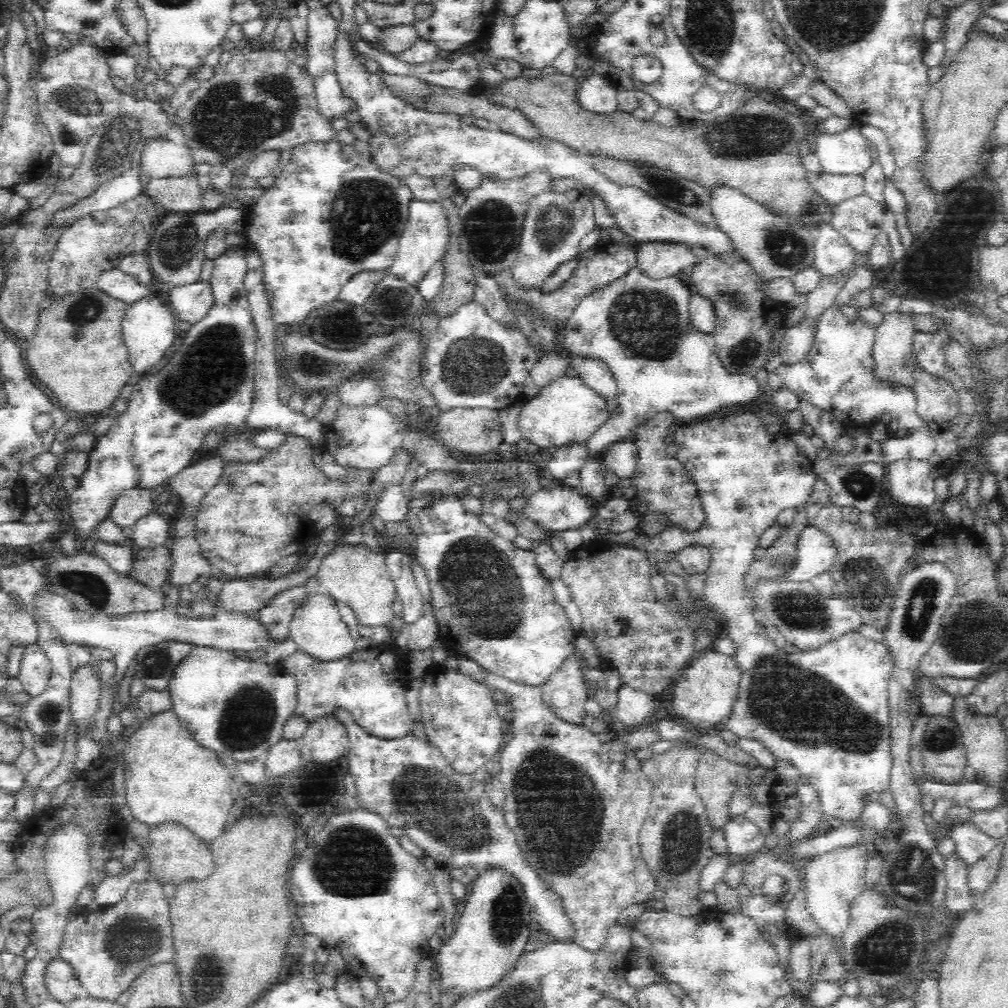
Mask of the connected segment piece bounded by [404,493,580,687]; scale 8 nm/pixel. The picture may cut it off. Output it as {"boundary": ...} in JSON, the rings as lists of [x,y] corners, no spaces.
{"boundary":[[[424,493],[413,496],[412,500],[409,500],[408,505],[409,507],[404,521],[415,536],[416,561],[424,569],[430,583],[431,607],[433,608],[435,621],[437,622],[437,638],[444,650],[450,653],[458,652],[462,656],[466,656],[470,660],[482,665],[482,667],[486,668],[492,674],[502,676],[511,682],[534,687],[542,687],[555,672],[558,672],[562,668],[562,664],[572,658],[572,656],[580,657],[577,654],[578,631],[573,629],[564,608],[556,601],[551,581],[544,575],[544,572],[540,569],[540,565],[538,565],[538,561],[536,561],[534,547],[529,550],[517,548],[512,541],[499,536],[493,530],[493,527],[488,527],[482,523],[480,516],[466,511],[462,503],[460,503],[460,498],[457,496]]]}

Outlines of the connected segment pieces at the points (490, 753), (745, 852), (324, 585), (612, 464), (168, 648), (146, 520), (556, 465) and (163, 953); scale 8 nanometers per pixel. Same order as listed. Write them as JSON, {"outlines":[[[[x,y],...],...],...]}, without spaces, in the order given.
{"outlines":[[[[433,667],[424,677],[424,686],[420,693],[421,729],[432,744],[436,744],[446,761],[459,773],[472,775],[480,766],[493,765],[502,746],[503,728],[492,694],[488,687],[474,683],[470,677],[456,670]]],[[[743,815],[735,820],[730,820],[723,829],[724,839],[726,840],[727,856],[732,858],[750,858],[757,856],[765,851],[763,843],[765,837],[760,834],[760,830],[754,826],[748,818]]],[[[364,544],[337,545],[321,560],[314,577],[322,591],[330,594],[336,602],[344,602],[364,627],[389,626],[395,617],[392,604],[397,590],[387,568],[385,554],[374,553]]],[[[634,440],[611,444],[601,453],[600,458],[607,470],[612,470],[623,483],[627,483],[636,472],[638,445]]],[[[172,641],[142,648],[135,656],[136,662],[134,662],[133,672],[134,681],[146,687],[146,691],[168,691],[172,680],[175,678],[175,672],[179,664],[192,652],[193,648],[191,644]]],[[[148,513],[128,531],[128,540],[136,549],[148,549],[170,542],[170,521],[161,515]]],[[[567,444],[557,448],[547,467],[554,478],[564,479],[572,472],[578,472],[590,458],[592,456],[586,444]]],[[[153,880],[132,881],[120,902],[102,907],[96,916],[68,914],[56,958],[70,965],[88,997],[116,1001],[146,966],[173,962],[168,913],[163,885]]]]}

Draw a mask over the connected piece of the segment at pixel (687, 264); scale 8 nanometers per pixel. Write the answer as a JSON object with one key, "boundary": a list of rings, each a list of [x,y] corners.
{"boundary":[[[677,241],[640,243],[637,263],[651,278],[679,277],[698,262],[690,244]]]}

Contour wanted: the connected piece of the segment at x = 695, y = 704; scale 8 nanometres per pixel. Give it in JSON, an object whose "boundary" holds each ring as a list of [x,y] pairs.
{"boundary":[[[710,647],[701,653],[694,664],[686,670],[684,681],[678,684],[672,707],[677,718],[689,727],[714,730],[714,726],[732,715],[739,696],[739,682],[742,677],[741,664],[735,655],[727,656]]]}

